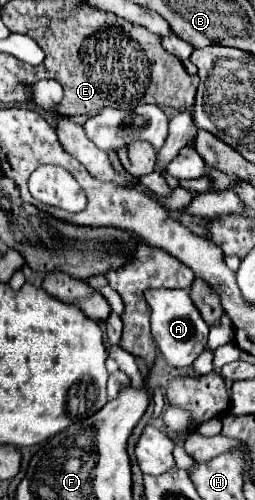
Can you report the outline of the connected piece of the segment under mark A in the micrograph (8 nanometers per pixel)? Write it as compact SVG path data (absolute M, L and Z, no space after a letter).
M149 289L145 291L145 299L151 307L151 333L155 345L163 353L169 367L183 369L189 367L205 349L209 327L201 319L197 307L193 305L189 291L185 289Z

